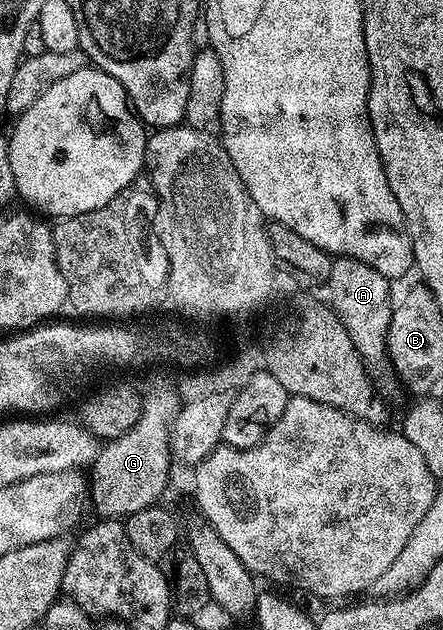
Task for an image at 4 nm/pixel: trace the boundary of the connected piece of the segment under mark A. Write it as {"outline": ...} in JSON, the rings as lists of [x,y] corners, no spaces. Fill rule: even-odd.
{"outline":[[[337,256],[331,265],[326,292],[330,295],[330,306],[343,321],[343,327],[350,333],[354,347],[361,358],[371,363],[383,360],[387,354],[387,330],[392,320],[393,300],[390,301],[391,282],[372,266],[356,258]]]}

